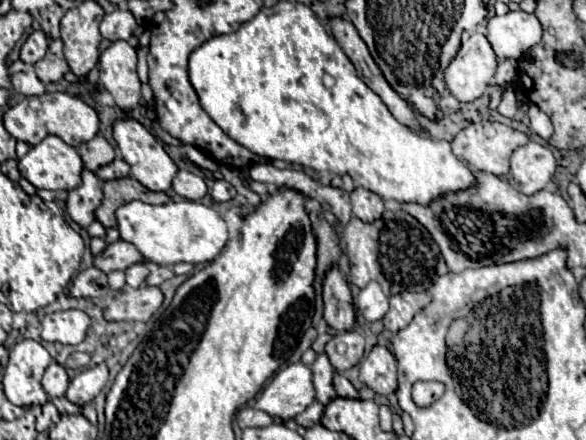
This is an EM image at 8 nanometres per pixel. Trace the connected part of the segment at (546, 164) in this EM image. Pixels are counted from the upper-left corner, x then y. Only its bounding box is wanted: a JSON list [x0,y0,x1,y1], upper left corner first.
[511,142,555,194]

